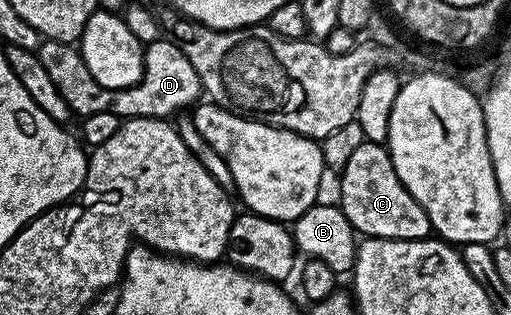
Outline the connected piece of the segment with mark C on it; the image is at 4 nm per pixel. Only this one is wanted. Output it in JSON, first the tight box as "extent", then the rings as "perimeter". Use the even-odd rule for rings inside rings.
{"extent":[337,140,432,240],"perimeter":[[[364,140],[361,148],[353,152],[349,164],[345,164],[339,174],[339,183],[341,192],[337,199],[338,205],[351,227],[360,235],[369,238],[417,240],[432,233],[429,216],[401,184],[386,145]]]}

